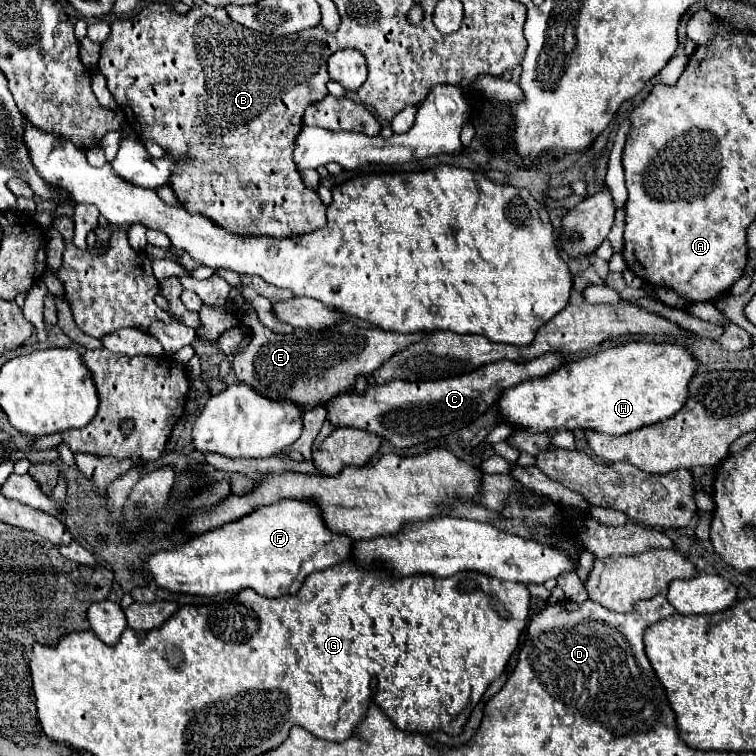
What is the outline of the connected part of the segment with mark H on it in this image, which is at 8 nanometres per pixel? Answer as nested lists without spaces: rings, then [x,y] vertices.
[[[629,341],[597,355],[587,355],[577,361],[569,361],[555,369],[553,373],[537,379],[529,379],[515,387],[509,387],[499,397],[499,411],[505,421],[519,427],[543,433],[549,429],[595,429],[607,435],[623,435],[633,429],[661,423],[673,413],[679,413],[689,397],[689,381],[697,371],[697,359],[677,343],[649,343],[649,341]]]

